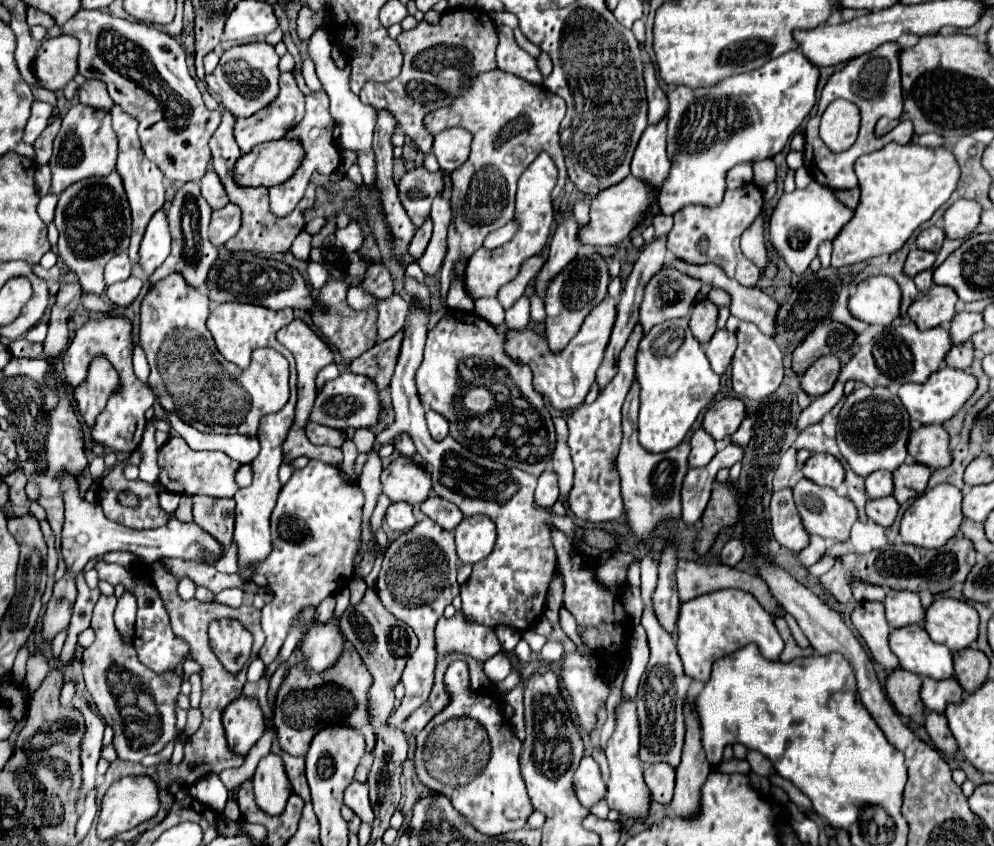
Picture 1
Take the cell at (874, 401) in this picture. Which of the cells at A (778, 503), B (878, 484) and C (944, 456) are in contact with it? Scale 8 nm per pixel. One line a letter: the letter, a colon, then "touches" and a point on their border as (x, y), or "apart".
A: apart
B: touches (879, 469)
C: touches (906, 442)

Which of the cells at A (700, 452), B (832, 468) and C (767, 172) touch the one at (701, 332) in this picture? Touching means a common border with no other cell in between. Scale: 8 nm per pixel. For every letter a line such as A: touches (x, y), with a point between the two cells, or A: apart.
A: apart
B: apart
C: apart

